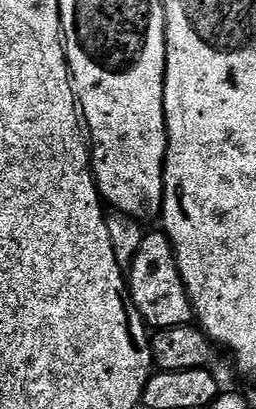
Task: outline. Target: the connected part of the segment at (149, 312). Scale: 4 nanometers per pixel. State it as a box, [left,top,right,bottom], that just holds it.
[128,232,194,331]

